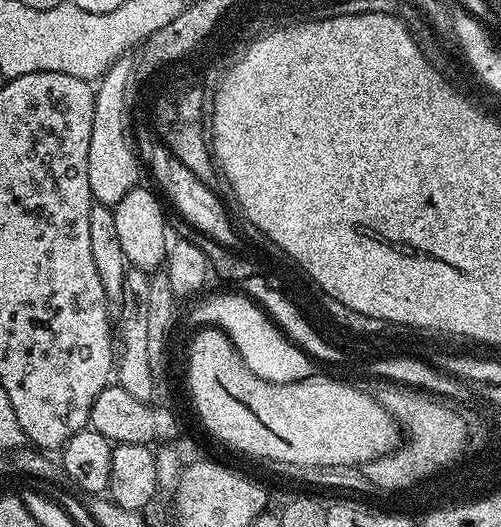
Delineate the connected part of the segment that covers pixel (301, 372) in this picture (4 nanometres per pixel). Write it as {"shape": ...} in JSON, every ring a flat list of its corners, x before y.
{"shape":[[242,292,214,294,200,301,188,314,193,327,218,327,233,342,245,365,258,378,286,385,288,382,303,381,317,375,317,361,295,345,280,327,270,319,268,313]]}

